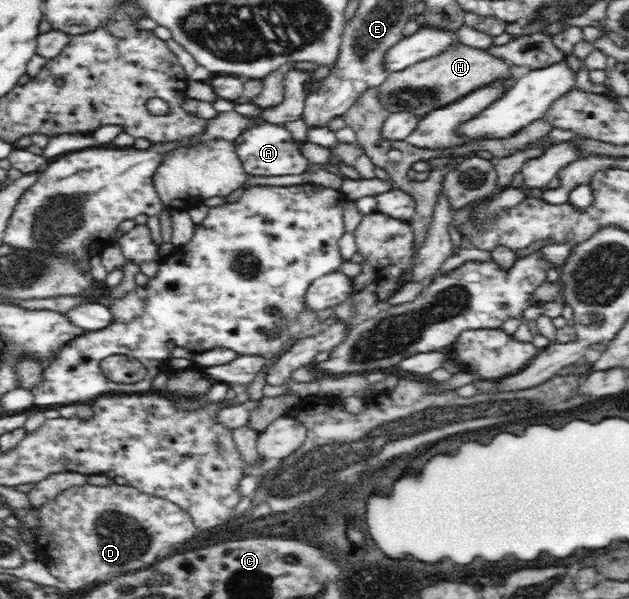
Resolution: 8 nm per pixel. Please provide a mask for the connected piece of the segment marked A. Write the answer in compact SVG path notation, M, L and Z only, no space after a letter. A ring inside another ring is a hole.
M263 121L249 128L247 132L241 133L235 140L236 153L242 162L242 167L248 175L253 176L285 176L285 174L303 174L306 171L309 161L299 151L297 143L291 133L275 124Z

